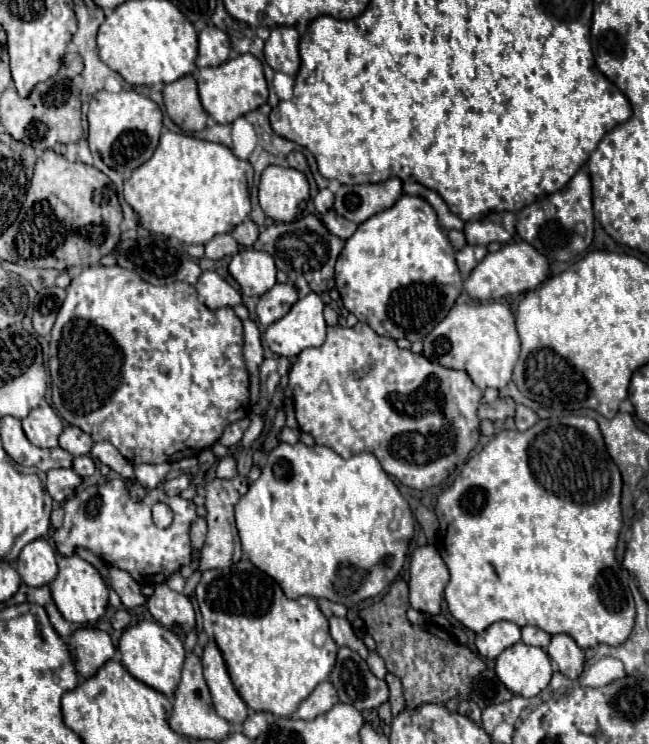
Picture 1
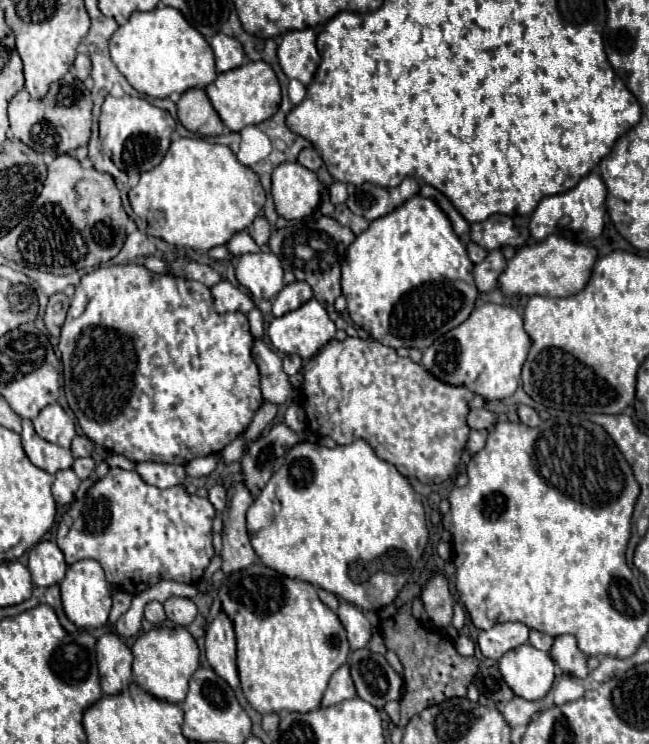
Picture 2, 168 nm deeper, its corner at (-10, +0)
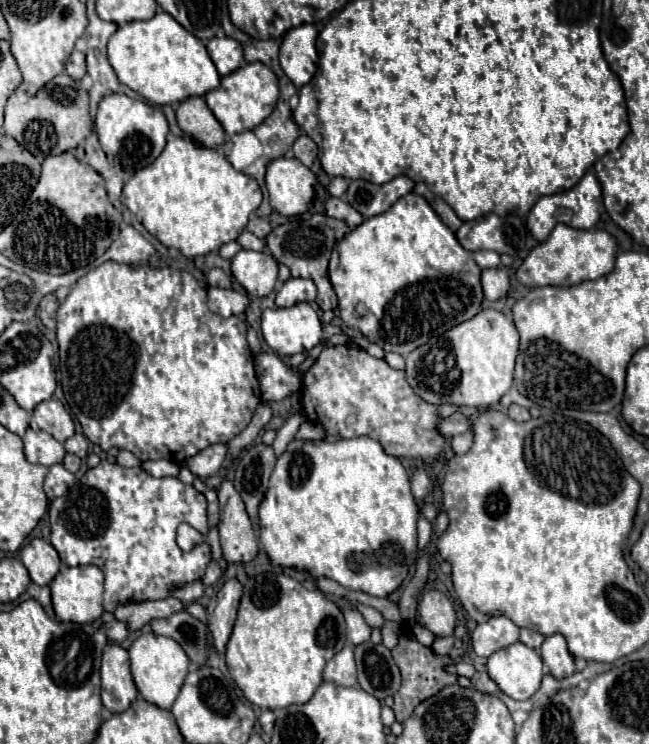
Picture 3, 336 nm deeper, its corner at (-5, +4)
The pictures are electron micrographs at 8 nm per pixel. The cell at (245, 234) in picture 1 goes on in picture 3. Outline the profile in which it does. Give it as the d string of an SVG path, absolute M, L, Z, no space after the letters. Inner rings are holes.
M251 215L249 223L247 223L247 231L251 231L253 235L257 235L259 239L265 239L269 235L269 231L271 231L271 225L269 225L267 219L257 217L257 215Z

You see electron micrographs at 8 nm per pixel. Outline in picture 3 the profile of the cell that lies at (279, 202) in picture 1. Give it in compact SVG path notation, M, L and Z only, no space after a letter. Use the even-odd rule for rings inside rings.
M279 157L267 165L267 191L271 207L285 217L305 213L315 197L316 175L293 157Z

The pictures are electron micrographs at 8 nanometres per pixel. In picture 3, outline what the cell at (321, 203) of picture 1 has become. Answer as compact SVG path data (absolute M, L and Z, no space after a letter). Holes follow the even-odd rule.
M333 177L327 189L329 189L329 193L331 193L333 197L341 197L341 195L347 191L347 181L345 181L343 177Z

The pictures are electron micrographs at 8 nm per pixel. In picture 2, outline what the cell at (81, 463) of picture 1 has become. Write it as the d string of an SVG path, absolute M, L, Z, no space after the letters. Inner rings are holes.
M84 457L84 459L76 459L74 465L72 465L74 473L80 477L80 479L86 479L92 471L94 471L94 461L92 457Z

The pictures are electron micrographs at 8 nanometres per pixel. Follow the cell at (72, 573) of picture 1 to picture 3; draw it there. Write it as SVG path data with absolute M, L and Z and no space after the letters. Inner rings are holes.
M97 565L65 567L51 581L51 597L59 621L91 623L103 613L103 571Z

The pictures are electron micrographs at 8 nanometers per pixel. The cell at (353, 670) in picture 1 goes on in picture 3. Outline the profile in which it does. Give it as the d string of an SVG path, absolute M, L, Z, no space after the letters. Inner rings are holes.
M371 641L355 647L357 663L357 681L363 691L383 701L389 695L395 695L401 687L399 667L395 665L391 651L383 645L373 645Z

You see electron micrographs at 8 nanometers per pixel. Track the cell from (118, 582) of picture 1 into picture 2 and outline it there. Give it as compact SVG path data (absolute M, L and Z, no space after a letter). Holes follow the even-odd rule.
M158 601L148 603L146 609L144 609L144 617L146 617L152 625L160 627L160 625L166 621L166 615L164 615L164 609L162 609L162 603L158 603Z

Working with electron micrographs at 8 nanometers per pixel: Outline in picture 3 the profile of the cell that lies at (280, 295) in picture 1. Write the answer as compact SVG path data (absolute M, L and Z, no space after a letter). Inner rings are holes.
M289 279L277 291L275 305L277 307L293 307L295 303L301 303L301 301L313 303L315 295L317 295L317 289L311 279Z

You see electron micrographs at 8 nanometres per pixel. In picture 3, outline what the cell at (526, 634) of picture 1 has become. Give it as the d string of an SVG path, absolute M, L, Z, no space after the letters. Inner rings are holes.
M521 629L521 643L525 643L527 647L531 647L531 649L535 649L535 651L539 651L539 647L541 647L541 643L545 641L545 637L541 635L541 633L535 633L535 631L531 631L531 629Z

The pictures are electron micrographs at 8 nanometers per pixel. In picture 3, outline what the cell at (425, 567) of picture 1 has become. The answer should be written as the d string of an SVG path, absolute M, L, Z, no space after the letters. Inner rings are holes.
M429 589L419 599L419 615L421 623L433 633L433 635L453 635L455 629L455 609L451 601L437 589Z

